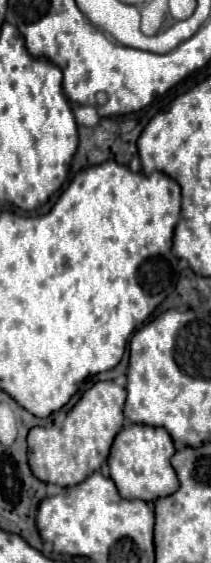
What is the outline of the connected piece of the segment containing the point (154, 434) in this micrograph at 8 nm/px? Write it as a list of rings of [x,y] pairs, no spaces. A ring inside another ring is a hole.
[[[131,424],[123,428],[111,446],[109,454],[109,472],[117,484],[119,494],[125,500],[143,500],[153,502],[161,496],[169,496],[179,488],[177,474],[171,466],[175,454],[173,440],[165,428],[151,428],[143,424]]]

